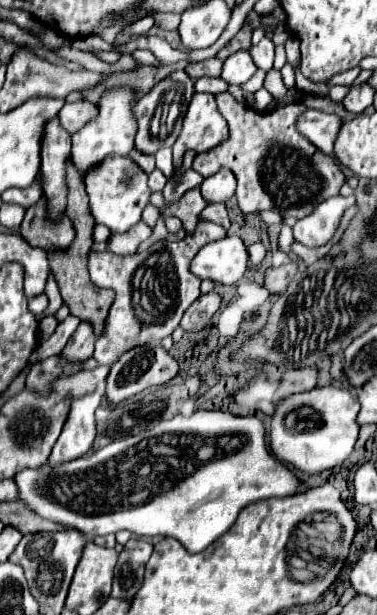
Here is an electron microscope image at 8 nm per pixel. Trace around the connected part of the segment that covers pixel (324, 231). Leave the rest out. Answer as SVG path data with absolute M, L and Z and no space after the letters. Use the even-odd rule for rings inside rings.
M337 195L333 199L327 199L325 203L319 203L311 215L299 219L293 225L295 241L299 241L301 245L307 245L307 247L313 247L313 249L329 243L341 223L343 213L351 205L355 205L355 195L351 195L351 197Z

